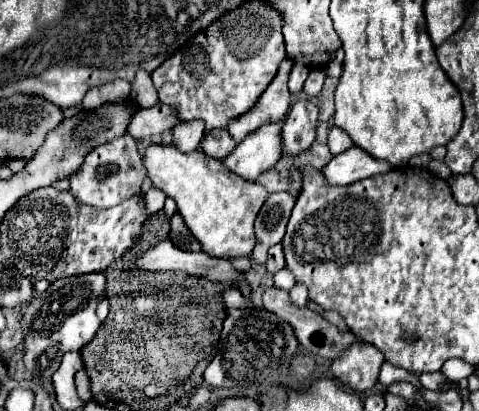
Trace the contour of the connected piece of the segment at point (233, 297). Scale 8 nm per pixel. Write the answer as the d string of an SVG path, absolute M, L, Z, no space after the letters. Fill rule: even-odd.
M236 287L228 289L228 291L222 295L222 299L224 299L226 307L238 307L238 309L248 309L248 307L254 307L252 299L244 297L244 295L242 295L242 291L240 291L240 289L236 289Z

